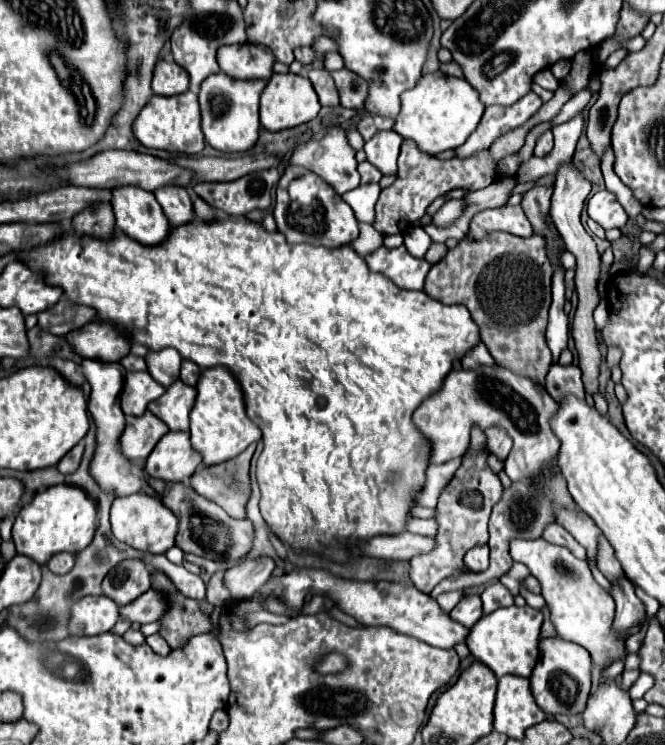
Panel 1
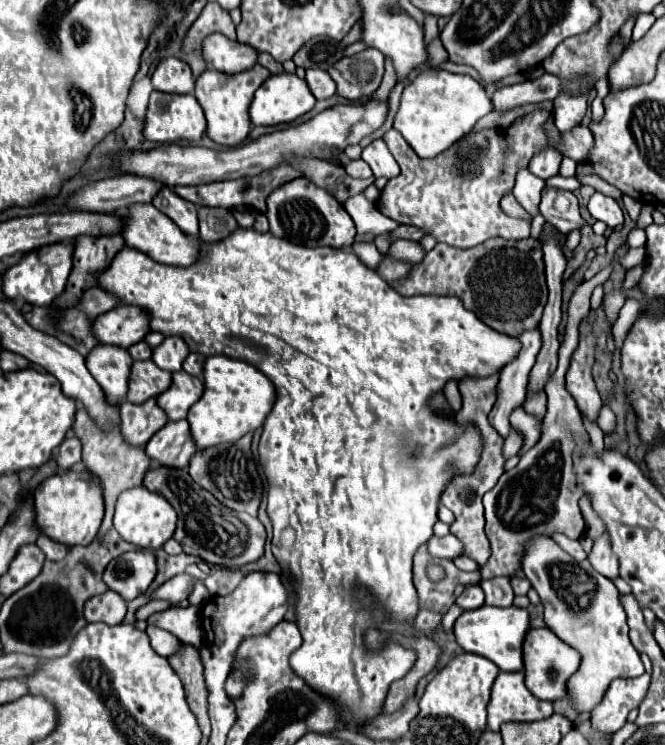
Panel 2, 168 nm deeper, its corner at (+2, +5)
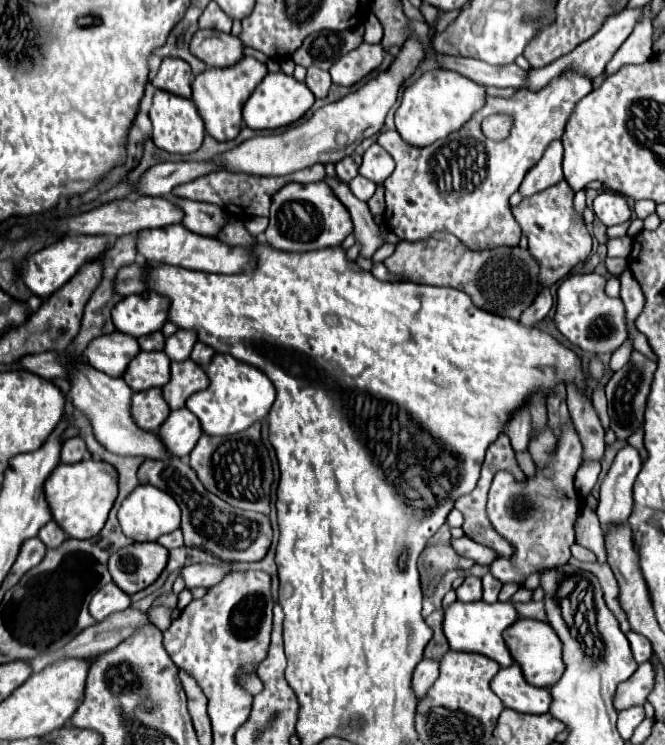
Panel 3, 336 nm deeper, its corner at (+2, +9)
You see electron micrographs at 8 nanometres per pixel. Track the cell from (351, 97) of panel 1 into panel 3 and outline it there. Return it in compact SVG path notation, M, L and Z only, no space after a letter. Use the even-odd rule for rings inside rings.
M362 43L358 49L350 51L340 61L336 61L330 69L330 75L336 85L352 87L366 75L370 75L374 69L378 69L380 63L382 63L382 47Z

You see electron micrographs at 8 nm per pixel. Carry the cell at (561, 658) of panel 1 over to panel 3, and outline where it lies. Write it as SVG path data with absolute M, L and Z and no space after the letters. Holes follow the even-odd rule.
M518 619L518 623L514 623L512 627L508 627L508 631L504 631L504 639L508 643L514 661L524 671L524 679L528 679L528 683L550 689L564 675L566 665L562 661L562 641L560 637L556 637L556 631L548 623L534 619Z

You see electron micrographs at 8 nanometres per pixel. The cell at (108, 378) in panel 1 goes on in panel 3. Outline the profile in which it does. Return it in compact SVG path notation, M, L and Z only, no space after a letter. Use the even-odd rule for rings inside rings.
M110 333L92 339L92 343L86 347L84 357L86 361L98 369L108 373L110 377L122 377L132 357L140 351L136 339L124 333Z

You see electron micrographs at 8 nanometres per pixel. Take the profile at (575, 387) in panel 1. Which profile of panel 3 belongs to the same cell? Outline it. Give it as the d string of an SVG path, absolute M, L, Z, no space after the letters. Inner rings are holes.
M568 421L560 427L560 437L552 459L544 467L536 467L534 477L524 481L516 479L510 471L498 471L490 493L488 493L488 519L492 527L514 547L514 555L498 557L490 563L490 573L502 583L520 583L530 575L542 569L552 569L568 563L570 545L576 539L576 519L582 505L582 497L574 487L574 477L582 465L582 443L574 429L574 423Z

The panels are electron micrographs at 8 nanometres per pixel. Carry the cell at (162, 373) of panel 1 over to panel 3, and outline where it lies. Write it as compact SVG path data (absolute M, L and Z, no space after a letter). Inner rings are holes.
M178 329L172 337L166 339L164 345L164 353L168 355L170 361L184 361L190 357L190 351L196 343L196 333L194 331L186 331L186 329Z

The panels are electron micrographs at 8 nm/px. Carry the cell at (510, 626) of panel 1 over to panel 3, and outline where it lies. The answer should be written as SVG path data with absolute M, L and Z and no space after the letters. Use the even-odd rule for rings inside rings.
M456 601L452 603L446 611L444 611L444 635L450 643L450 647L454 651L472 651L472 653L482 653L490 659L494 659L496 663L500 663L500 667L510 667L514 663L506 641L502 637L502 633L516 623L518 619L518 611L514 609L514 605L508 603L484 603L484 601L474 601L474 603L462 603Z

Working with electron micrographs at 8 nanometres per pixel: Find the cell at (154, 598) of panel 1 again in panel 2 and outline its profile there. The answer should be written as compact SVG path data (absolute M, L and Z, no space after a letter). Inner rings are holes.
M180 573L172 579L168 579L162 587L158 587L158 591L152 595L154 599L168 599L170 603L180 603L182 599L186 599L192 589L194 589L196 579L188 573Z

